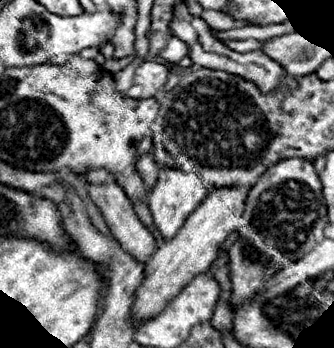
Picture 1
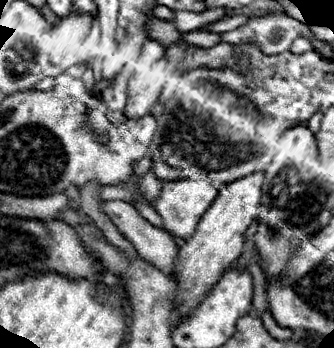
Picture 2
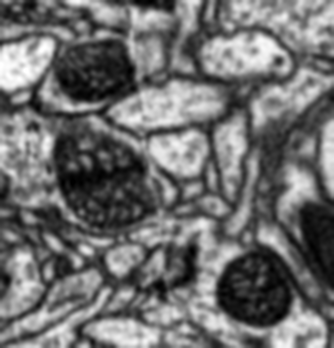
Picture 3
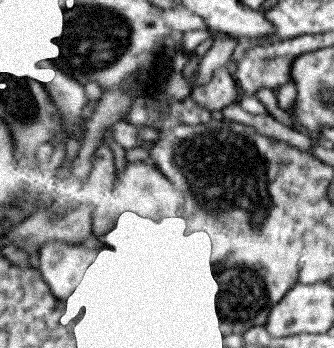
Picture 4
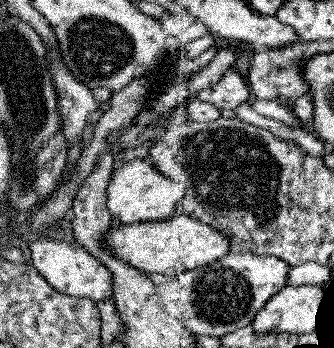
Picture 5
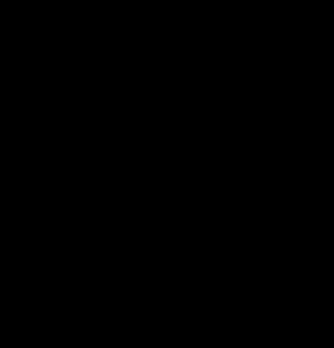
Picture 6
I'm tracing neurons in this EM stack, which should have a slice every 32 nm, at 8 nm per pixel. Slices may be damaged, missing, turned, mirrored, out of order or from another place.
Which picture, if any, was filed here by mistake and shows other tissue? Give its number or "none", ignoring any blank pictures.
none

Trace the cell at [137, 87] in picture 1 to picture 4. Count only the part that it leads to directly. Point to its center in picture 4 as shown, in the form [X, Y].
[218, 94]

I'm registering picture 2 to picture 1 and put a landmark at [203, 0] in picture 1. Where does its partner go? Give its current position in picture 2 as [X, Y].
[166, 0]

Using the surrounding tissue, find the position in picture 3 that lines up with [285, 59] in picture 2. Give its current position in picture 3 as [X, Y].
[1, 159]

